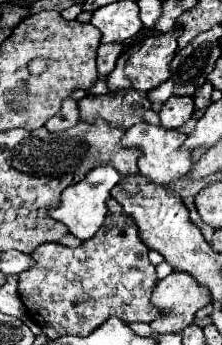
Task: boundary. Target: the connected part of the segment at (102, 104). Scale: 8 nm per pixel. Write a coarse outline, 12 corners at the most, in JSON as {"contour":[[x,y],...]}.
{"contour":[[133,89],[87,95],[81,121],[105,119],[122,129],[141,123],[151,109],[147,95]]}

